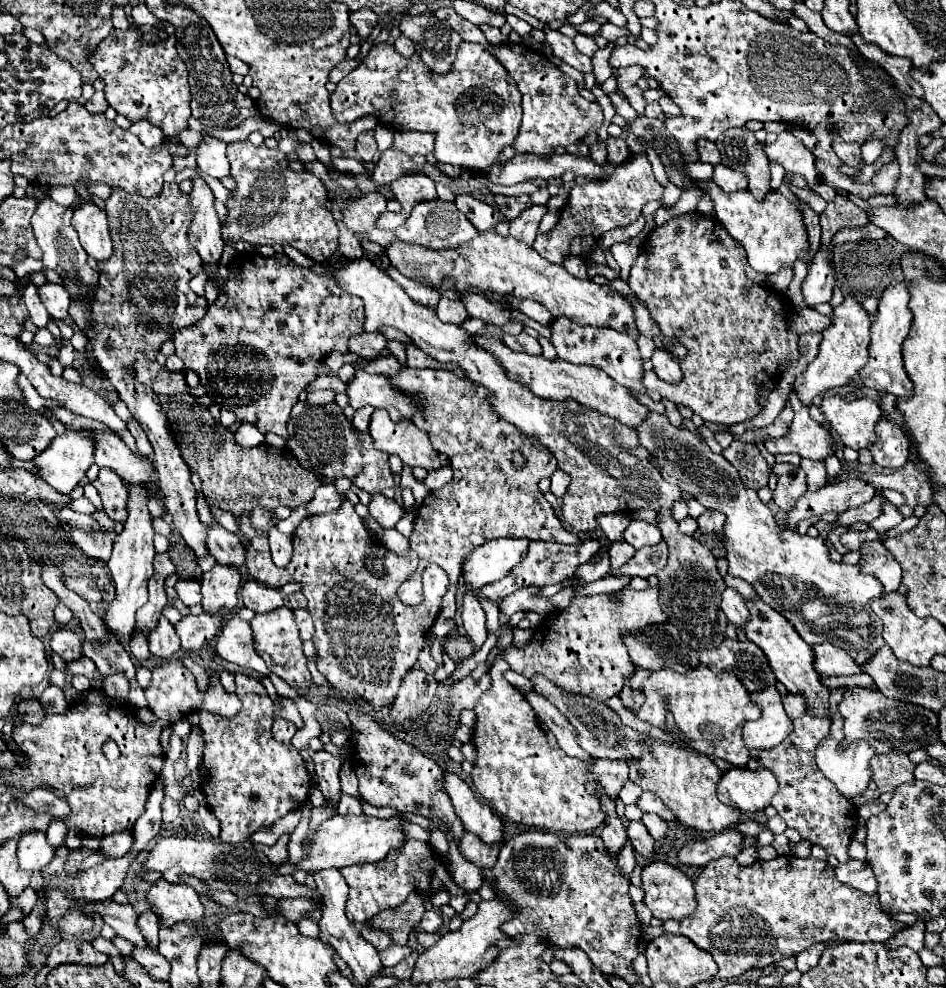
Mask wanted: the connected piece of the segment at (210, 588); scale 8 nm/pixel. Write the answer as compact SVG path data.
M215 564L211 572L201 576L201 594L203 594L203 610L207 614L229 616L237 606L237 590L239 590L239 570L223 564Z

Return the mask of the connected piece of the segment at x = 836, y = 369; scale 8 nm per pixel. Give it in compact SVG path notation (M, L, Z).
M855 296L845 298L837 308L833 308L831 314L831 326L823 330L823 340L819 344L819 354L817 358L807 366L807 370L793 382L793 390L797 392L799 400L809 406L813 402L815 396L825 394L831 388L839 388L849 384L849 380L857 380L861 384L859 378L859 368L867 362L867 346L869 346L869 314L867 310L859 304L859 300Z

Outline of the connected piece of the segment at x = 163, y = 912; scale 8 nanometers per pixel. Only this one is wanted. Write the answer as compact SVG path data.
M157 880L147 892L147 900L153 902L153 912L165 926L173 926L175 922L197 924L205 916L205 906L199 894L185 884L167 884L165 880Z

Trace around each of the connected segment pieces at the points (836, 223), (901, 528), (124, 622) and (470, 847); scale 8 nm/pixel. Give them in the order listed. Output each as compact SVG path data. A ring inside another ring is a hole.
M837 194L833 202L827 204L825 212L821 214L821 242L829 244L831 238L841 230L841 228L853 228L853 226L867 226L867 214L853 204L847 196Z
M915 516L906 517L902 523L897 525L895 528L885 532L885 534L882 534L880 536L880 540L884 542L887 538L895 537L903 532L907 532L911 530L911 528L914 528L917 522L919 522L919 519Z
M127 484L131 486L129 490L129 502L127 502L127 520L125 526L121 530L121 534L117 536L115 544L113 544L113 556L107 562L113 582L115 582L115 590L117 596L115 600L109 604L107 614L103 618L105 630L107 630L107 638L115 636L115 638L125 638L133 632L135 628L135 612L147 602L147 582L153 576L153 518L151 512L147 510L147 488L143 484Z
M465 832L459 840L459 854L481 870L487 870L487 866L495 866L499 848L501 844L493 844L493 846L483 844L475 834L469 834L469 832Z

